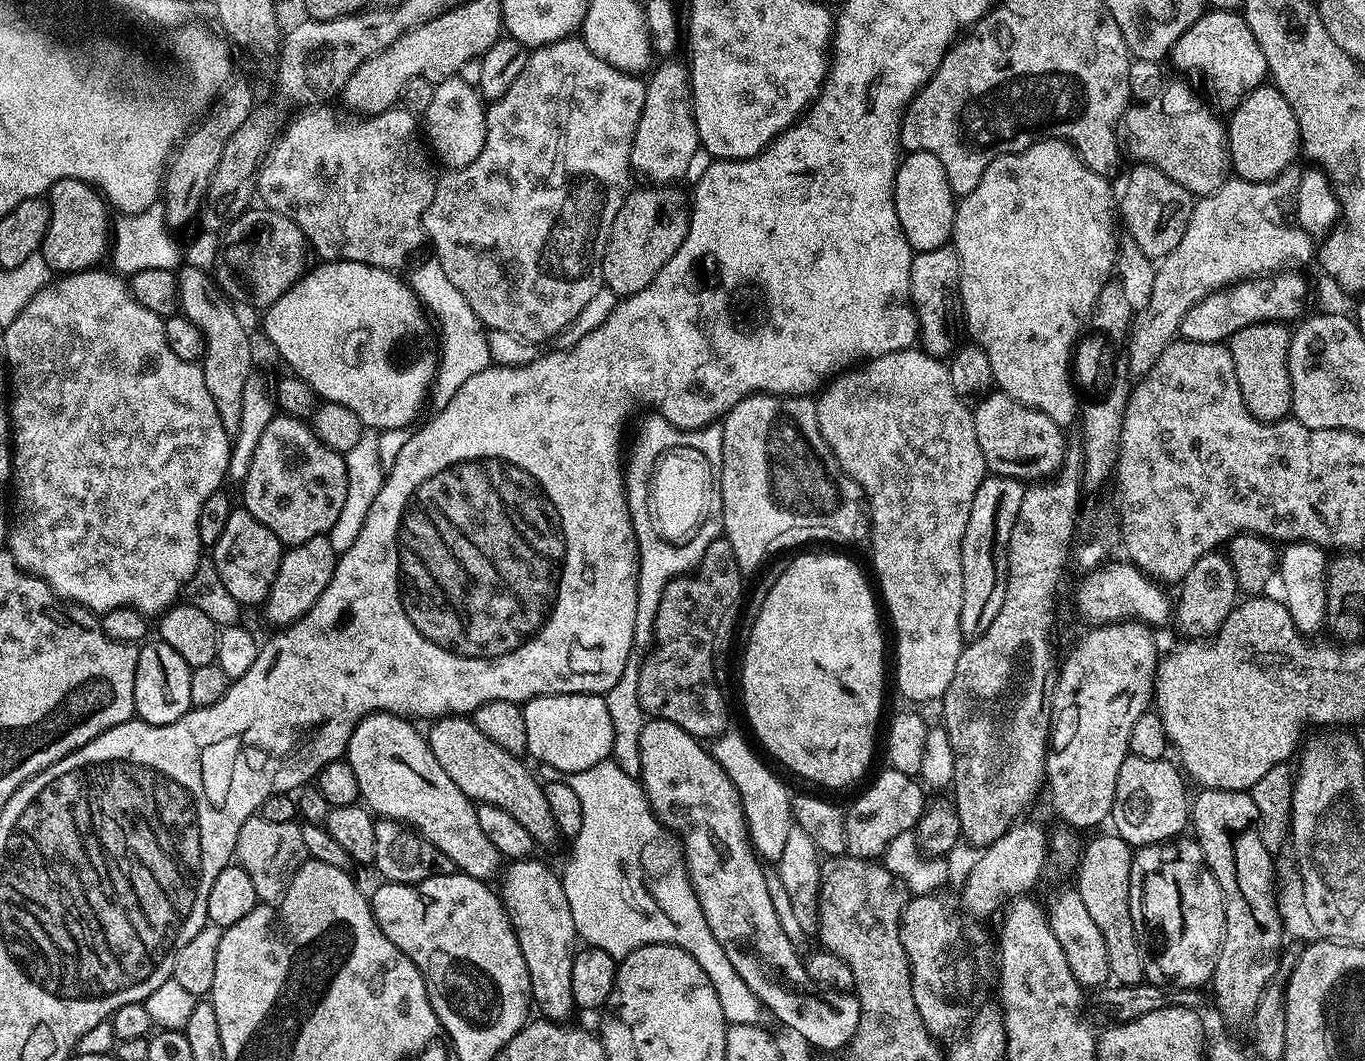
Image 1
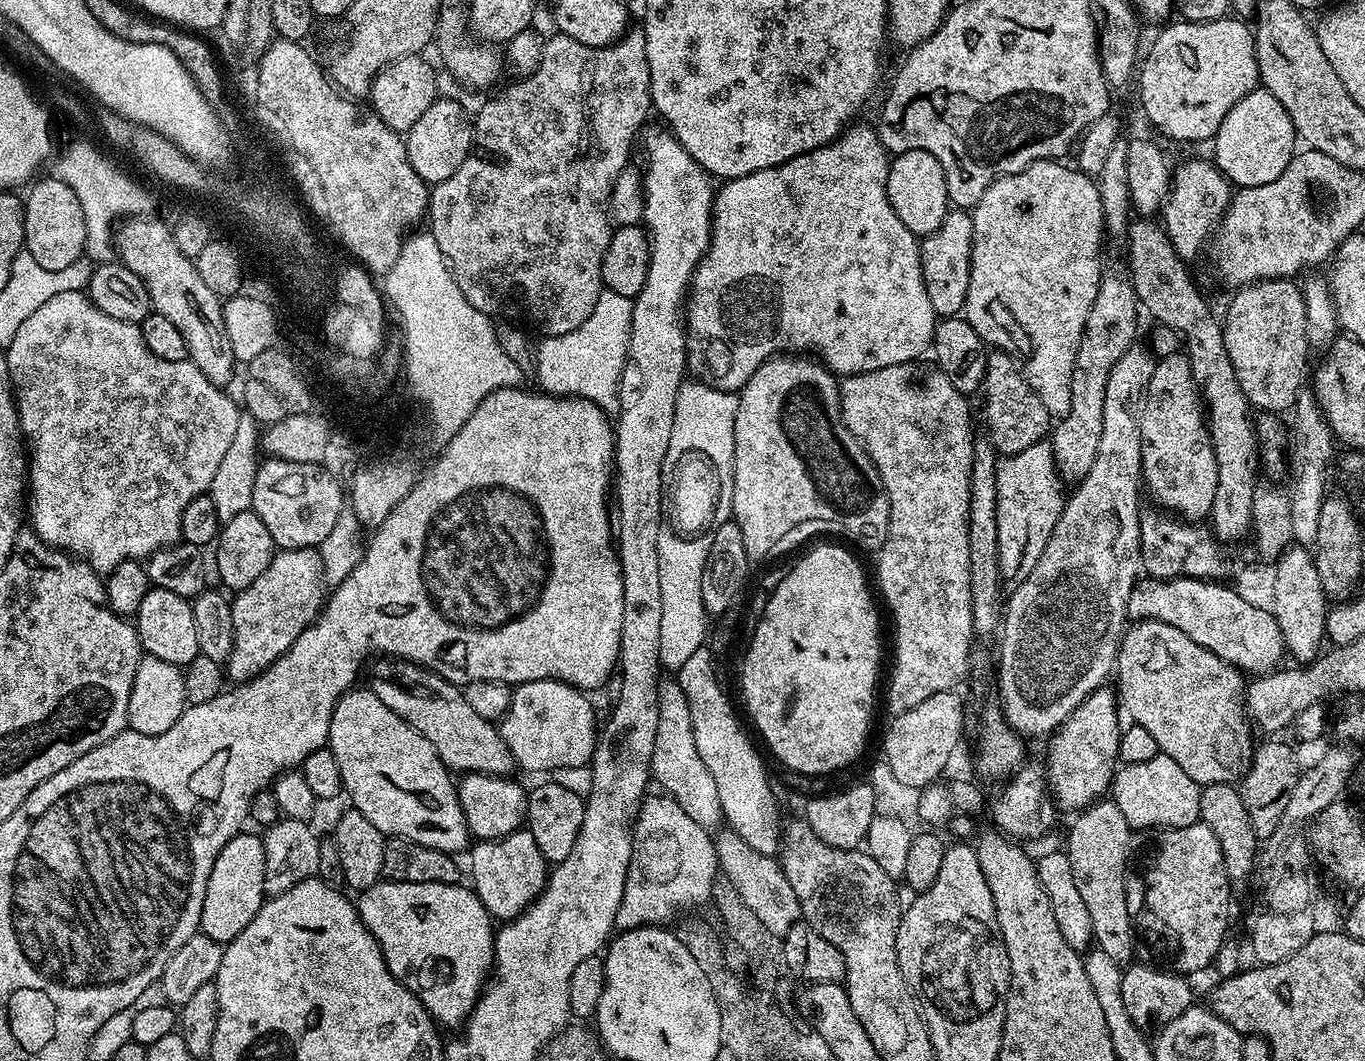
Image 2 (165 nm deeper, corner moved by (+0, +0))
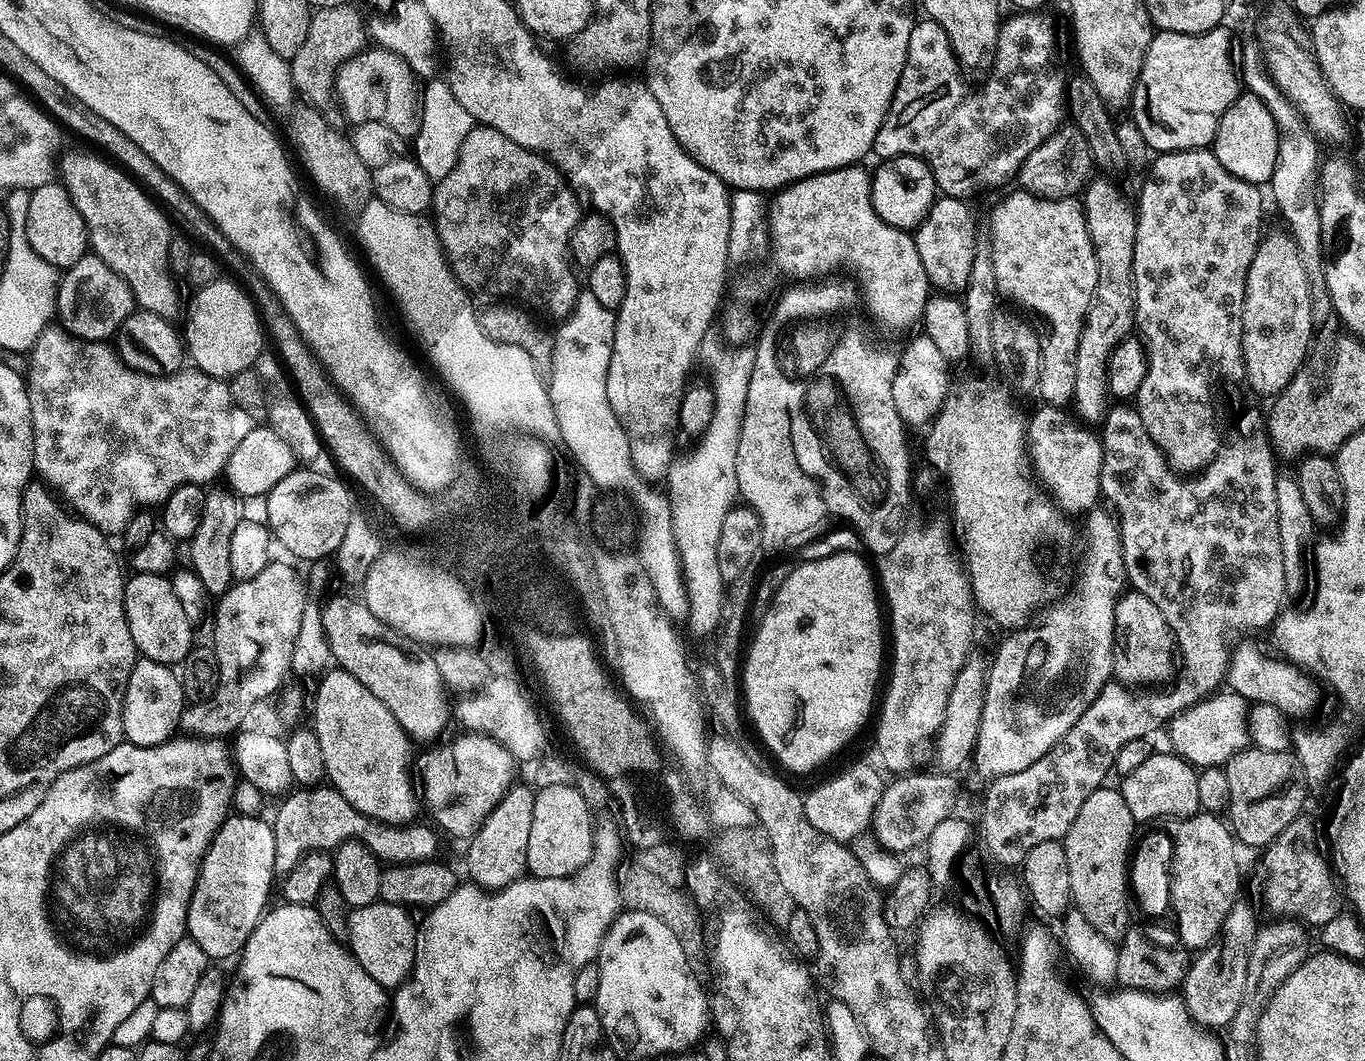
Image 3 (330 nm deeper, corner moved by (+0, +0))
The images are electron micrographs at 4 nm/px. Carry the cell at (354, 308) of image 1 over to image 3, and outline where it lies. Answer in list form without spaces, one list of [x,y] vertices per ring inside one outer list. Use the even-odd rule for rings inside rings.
[[[217,278],[204,288],[195,289],[192,301],[187,301],[188,321],[182,324],[182,339],[186,356],[199,371],[207,376],[231,378],[247,372],[265,351],[266,332],[262,327],[261,313],[253,298],[232,280]]]

